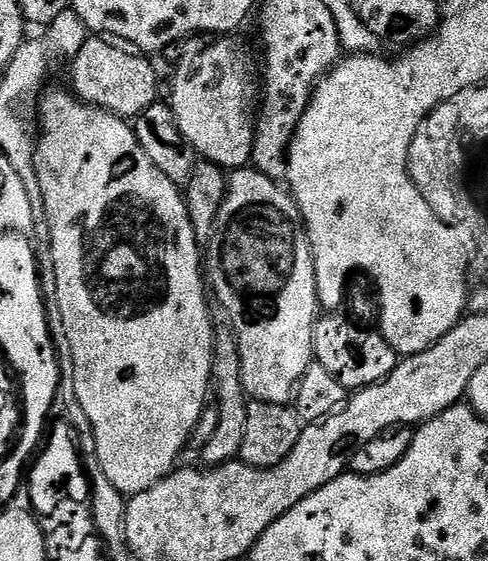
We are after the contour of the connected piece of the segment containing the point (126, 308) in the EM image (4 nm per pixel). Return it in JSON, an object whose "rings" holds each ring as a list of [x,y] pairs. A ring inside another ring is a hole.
{"rings":[[[50,89],[41,91],[42,99],[38,102],[39,131],[37,130],[34,144],[34,167],[36,180],[40,180],[40,192],[44,196],[44,212],[48,216],[52,257],[56,268],[56,297],[60,302],[64,329],[68,332],[71,345],[75,403],[84,412],[88,427],[94,433],[93,457],[100,464],[100,468],[104,468],[104,476],[112,480],[112,484],[123,496],[133,496],[152,488],[161,478],[174,473],[179,465],[178,457],[181,456],[186,442],[188,446],[193,439],[196,424],[208,405],[206,394],[208,398],[212,390],[210,373],[214,359],[216,322],[215,319],[210,319],[210,306],[206,303],[208,286],[204,281],[204,254],[192,228],[192,220],[188,216],[186,200],[179,183],[168,180],[168,176],[164,176],[164,172],[160,172],[160,168],[156,168],[156,164],[148,160],[148,152],[144,152],[134,135],[133,125],[127,119],[119,118],[117,114],[110,114],[99,106],[83,102],[69,89]]]}

